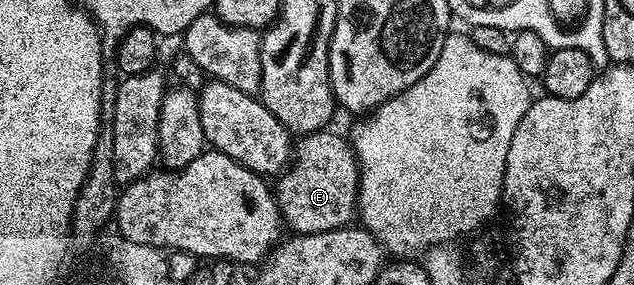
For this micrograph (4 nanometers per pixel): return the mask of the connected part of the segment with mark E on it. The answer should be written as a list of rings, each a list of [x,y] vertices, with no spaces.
[[[327,128],[325,130],[317,130],[315,134],[308,134],[297,139],[296,145],[292,150],[292,161],[285,170],[282,171],[280,177],[277,179],[276,197],[278,200],[278,208],[282,211],[282,220],[287,227],[291,226],[291,231],[294,234],[319,234],[320,232],[328,232],[329,230],[338,230],[341,226],[351,225],[355,221],[356,211],[358,209],[358,175],[360,173],[358,168],[358,157],[354,155],[354,147],[349,141],[346,142],[338,134],[333,134],[333,129]]]

